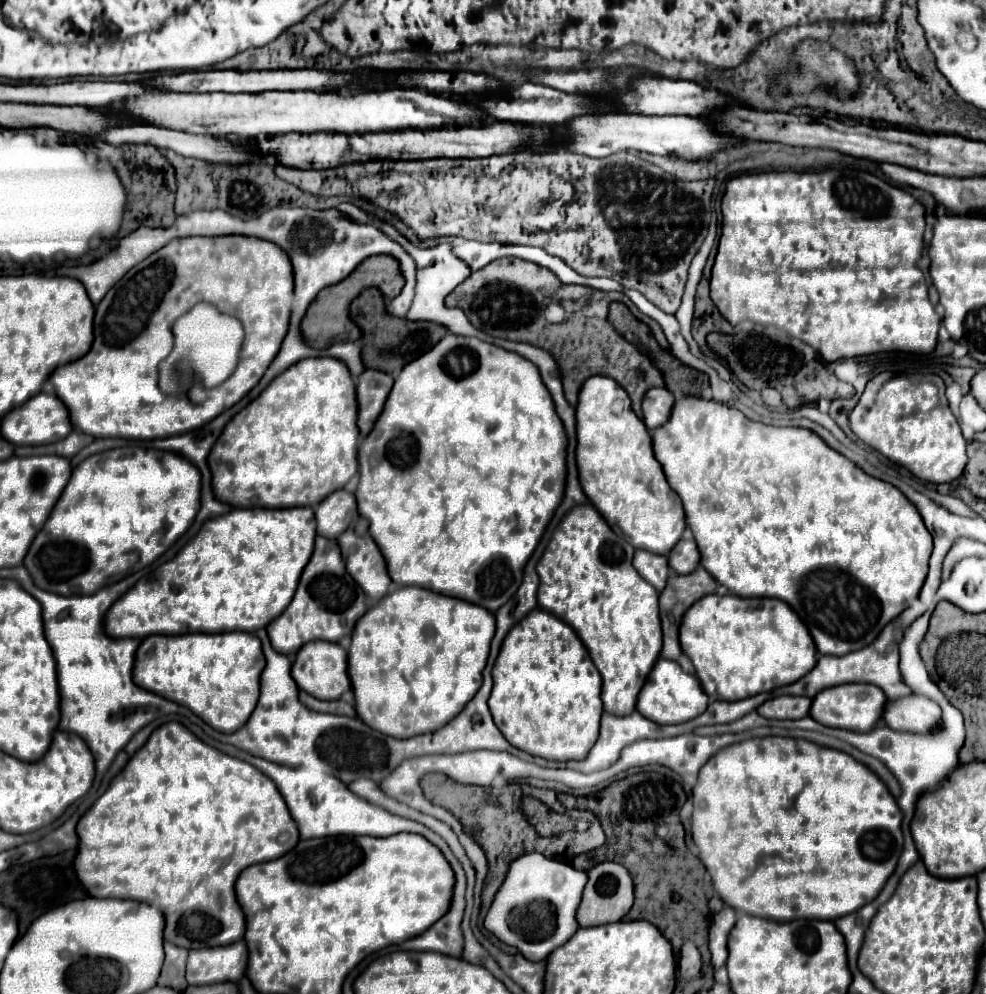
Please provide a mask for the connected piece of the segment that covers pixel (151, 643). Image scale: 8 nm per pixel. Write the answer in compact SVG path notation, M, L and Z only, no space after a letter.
M249 632L147 636L135 652L133 682L143 690L189 706L215 730L235 732L255 710L263 668L261 642Z

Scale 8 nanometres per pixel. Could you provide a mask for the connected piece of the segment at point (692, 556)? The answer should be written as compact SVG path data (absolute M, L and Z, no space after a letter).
M679 540L669 554L669 566L677 574L689 574L693 572L693 568L697 568L697 564L699 564L697 544L693 540Z

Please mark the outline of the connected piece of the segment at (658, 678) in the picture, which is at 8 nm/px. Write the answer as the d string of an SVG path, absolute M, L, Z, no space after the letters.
M659 658L639 692L637 712L657 724L681 724L681 722L687 722L691 718L697 718L699 714L703 714L707 704L709 704L709 698L703 692L697 676L685 674L681 670L681 666L673 660Z

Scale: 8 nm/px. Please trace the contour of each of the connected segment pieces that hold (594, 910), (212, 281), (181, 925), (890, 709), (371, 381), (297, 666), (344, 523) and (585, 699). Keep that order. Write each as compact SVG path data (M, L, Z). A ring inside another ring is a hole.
M601 862L587 870L587 884L577 908L579 926L599 926L609 922L619 922L633 906L633 880L625 866L617 862Z
M223 236L223 238L177 238L147 260L131 268L111 292L97 304L93 322L93 346L89 352L65 366L59 366L49 376L55 386L57 398L69 410L69 420L75 430L81 430L95 438L129 438L129 440L157 440L169 438L217 418L223 410L239 402L263 376L271 364L285 328L289 326L289 312L293 308L293 268L281 248L265 240L253 240L245 236ZM209 302L219 312L235 316L243 324L245 340L241 344L239 364L235 372L217 388L201 388L197 382L191 392L167 396L159 388L158 366L173 348L173 322L189 312L195 304Z
M167 722L129 758L105 794L77 824L79 848L75 874L93 898L129 898L159 908L165 916L163 940L185 950L233 944L243 938L245 916L235 898L235 880L247 866L283 856L299 842L299 832L273 780L193 736L185 726Z
M909 694L885 704L883 722L899 732L925 734L941 726L941 708L921 694Z
M363 370L359 374L355 384L355 394L361 416L359 418L361 438L365 438L371 432L391 388L393 388L393 378L381 370Z
M313 640L303 648L299 648L293 660L291 676L301 690L309 692L311 696L317 696L317 700L337 700L341 698L343 692L351 688L351 682L347 676L347 652L335 642Z
M337 490L329 494L317 508L315 508L315 520L317 520L317 534L325 536L329 540L335 540L349 524L357 518L357 502L355 496L347 490Z
M535 608L503 640L493 666L489 710L511 746L547 760L583 760L599 736L601 676L579 636L557 616Z

